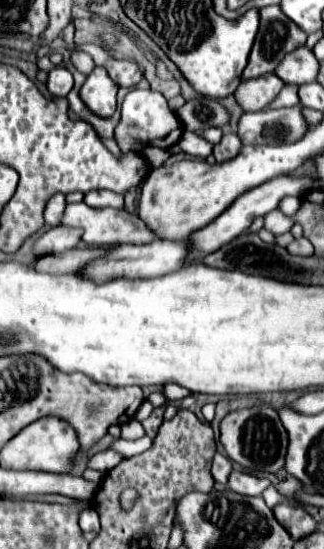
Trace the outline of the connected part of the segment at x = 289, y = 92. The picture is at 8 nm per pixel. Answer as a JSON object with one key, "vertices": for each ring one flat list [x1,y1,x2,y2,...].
{"vertices":[[284,85,284,89,278,95,278,99,270,107,296,107,296,105,300,105,300,101,298,101,298,87]]}

